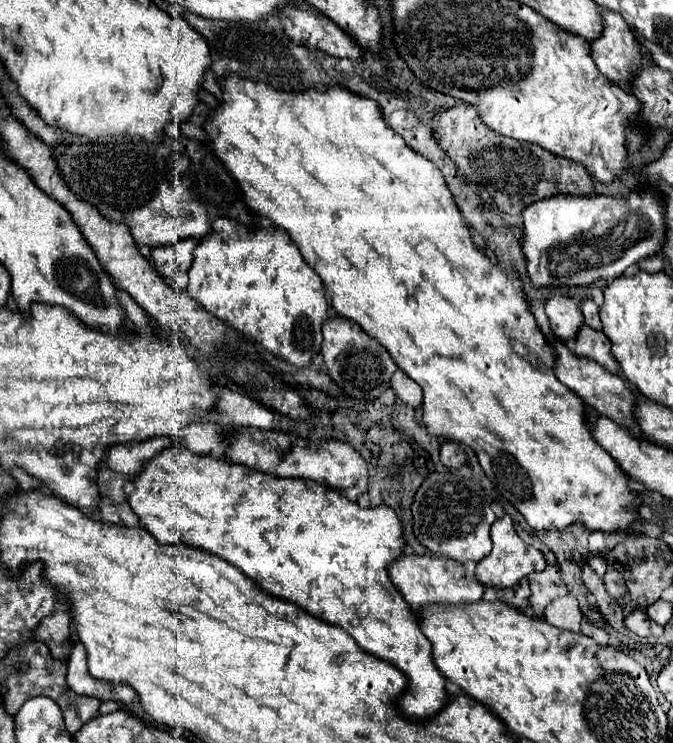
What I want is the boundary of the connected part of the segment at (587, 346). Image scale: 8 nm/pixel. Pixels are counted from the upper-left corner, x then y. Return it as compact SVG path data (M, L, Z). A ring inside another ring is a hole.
M582 325L578 329L576 341L574 341L574 353L586 359L596 361L598 365L602 365L604 369L612 371L612 373L620 373L620 369L616 367L616 359L612 359L612 351L610 351L610 339L602 333L592 329L590 325Z

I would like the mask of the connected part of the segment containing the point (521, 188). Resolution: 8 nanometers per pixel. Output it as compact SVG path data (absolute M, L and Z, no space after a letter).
M460 103L432 119L434 137L440 147L454 159L460 175L480 175L476 179L484 181L486 191L492 195L496 205L506 213L520 213L530 203L556 193L584 195L592 189L592 179L588 171L566 157L548 153L546 149L504 137L490 127L486 127L476 111L476 107Z

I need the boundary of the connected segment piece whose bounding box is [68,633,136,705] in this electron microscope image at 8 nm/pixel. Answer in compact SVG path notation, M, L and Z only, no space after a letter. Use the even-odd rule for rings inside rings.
M72 633L72 639L74 639L72 643L74 647L72 647L70 661L68 661L68 685L80 695L98 697L102 701L114 699L124 705L132 703L132 699L136 697L136 691L130 685L124 685L124 683L116 685L116 683L100 681L88 673L88 653L74 633Z

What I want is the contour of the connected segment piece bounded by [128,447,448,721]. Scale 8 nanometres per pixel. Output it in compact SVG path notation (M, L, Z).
M168 447L164 449L160 455L156 455L152 461L146 463L144 471L136 477L136 489L134 493L128 497L128 503L132 507L132 511L140 517L140 521L144 523L144 527L156 537L158 543L162 545L174 545L174 543L184 543L188 547L196 547L196 549L202 549L202 551L208 551L212 555L218 555L220 559L232 563L234 567L238 567L248 579L252 579L266 595L272 595L272 597L278 597L278 599L284 599L288 603L296 603L300 609L304 609L306 613L310 615L316 615L318 619L330 623L330 625L338 625L342 627L348 635L354 637L354 641L358 643L358 647L378 659L386 659L390 665L398 667L406 679L408 679L408 685L406 685L406 691L398 697L398 711L400 715L408 717L408 719L414 719L414 721L428 721L432 719L434 715L438 715L444 705L448 703L448 693L446 693L446 687L444 687L444 677L442 673L438 671L438 667L434 665L434 659L432 659L432 649L430 649L430 641L426 639L426 635L420 631L420 623L418 623L418 617L412 613L412 609L408 607L408 603L404 601L404 597L400 595L400 591L394 587L390 575L388 575L388 565L394 563L396 559L400 559L404 555L404 547L406 547L406 541L404 541L404 529L402 529L402 523L398 519L398 515L394 513L394 509L390 507L368 507L368 509L362 509L356 501L350 501L350 499L344 499L338 491L332 491L330 487L324 487L316 481L310 481L310 479L282 479L282 477L274 477L274 475L268 475L264 471L258 471L258 469L250 469L246 465L240 465L240 463L234 463L230 465L228 459L212 459L212 457L200 457L200 455L194 455L190 453L186 447Z

